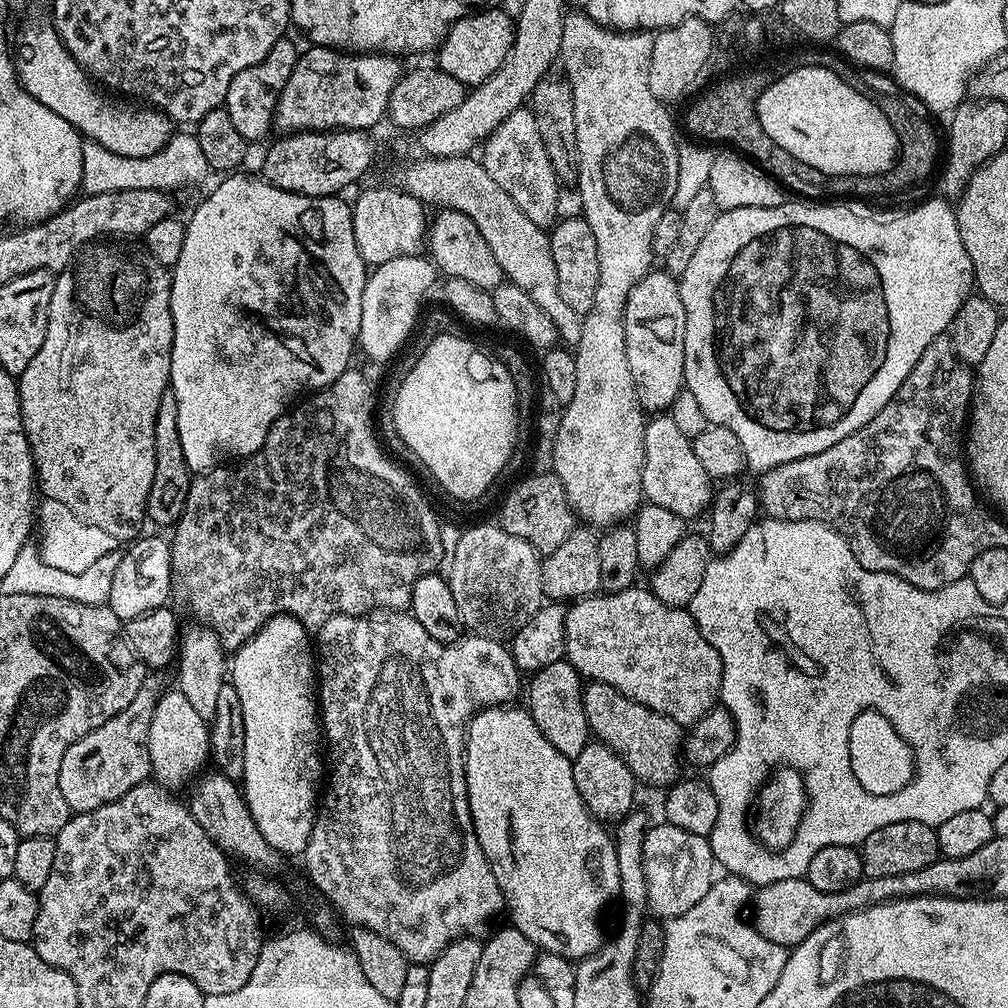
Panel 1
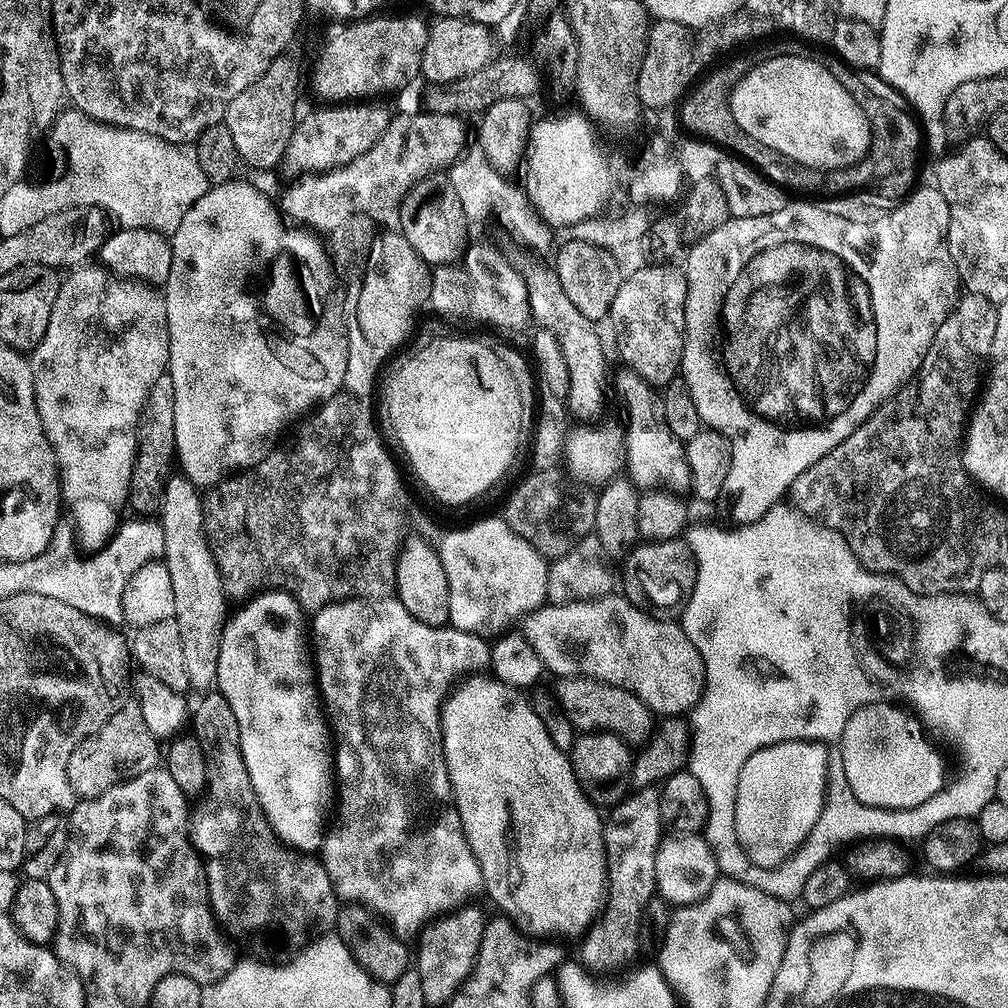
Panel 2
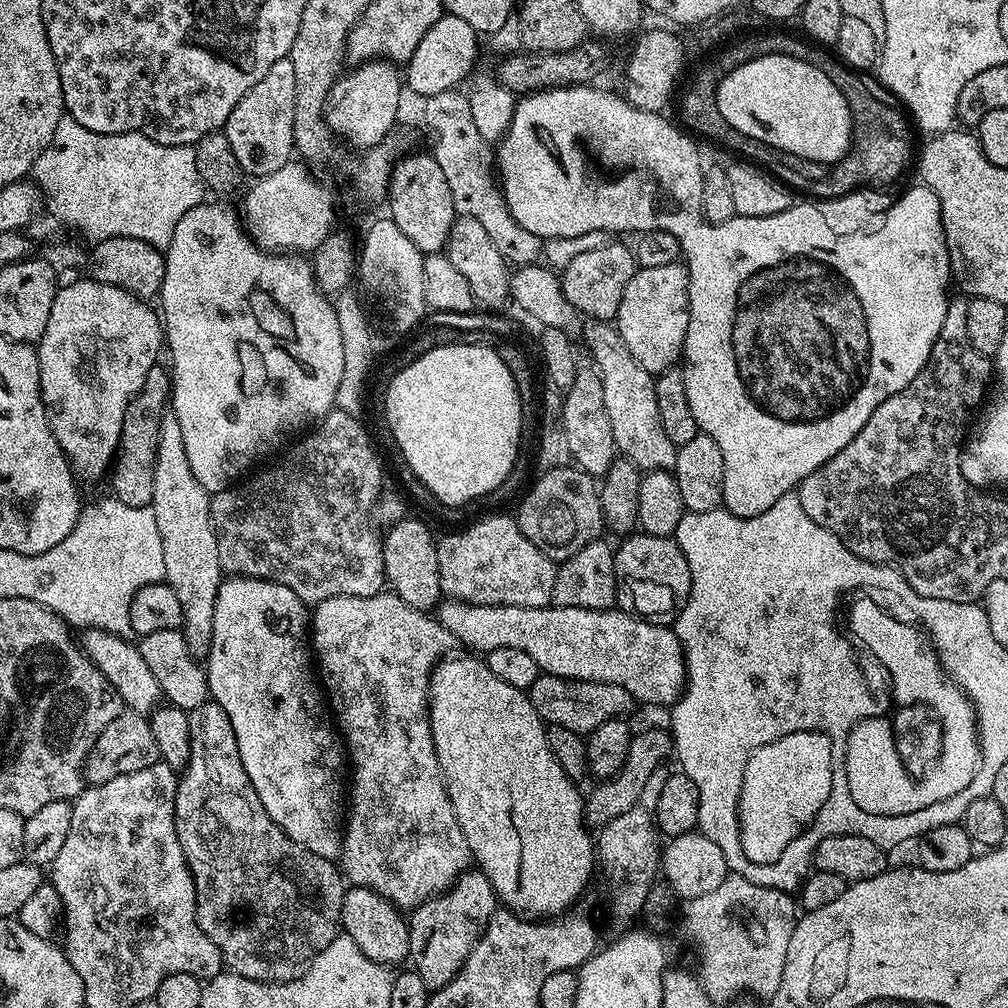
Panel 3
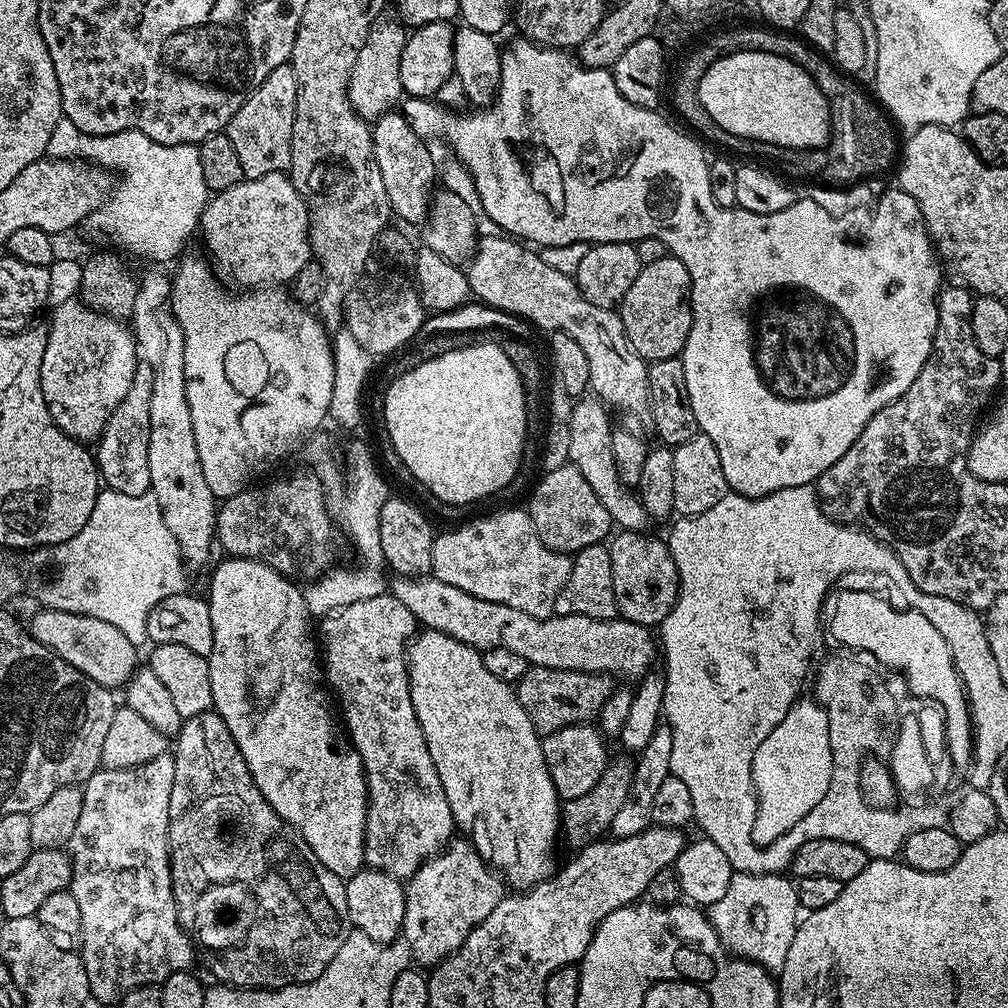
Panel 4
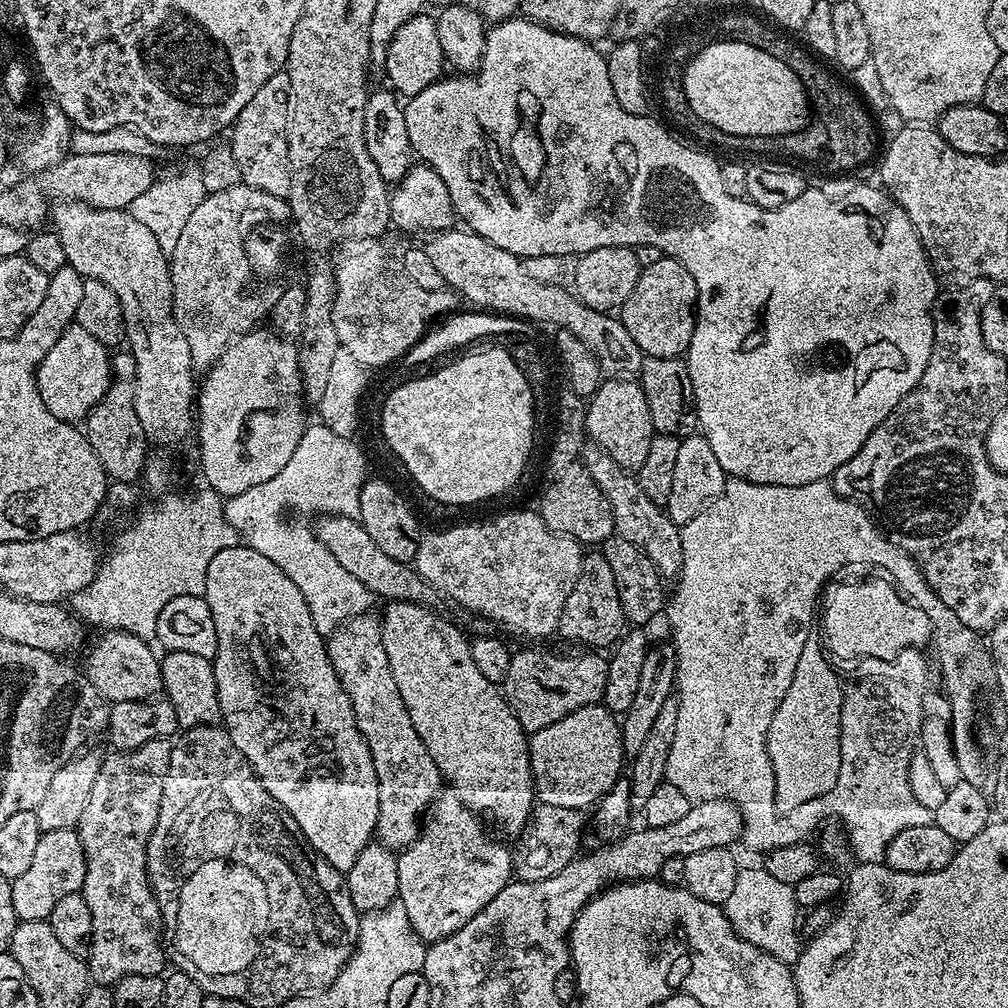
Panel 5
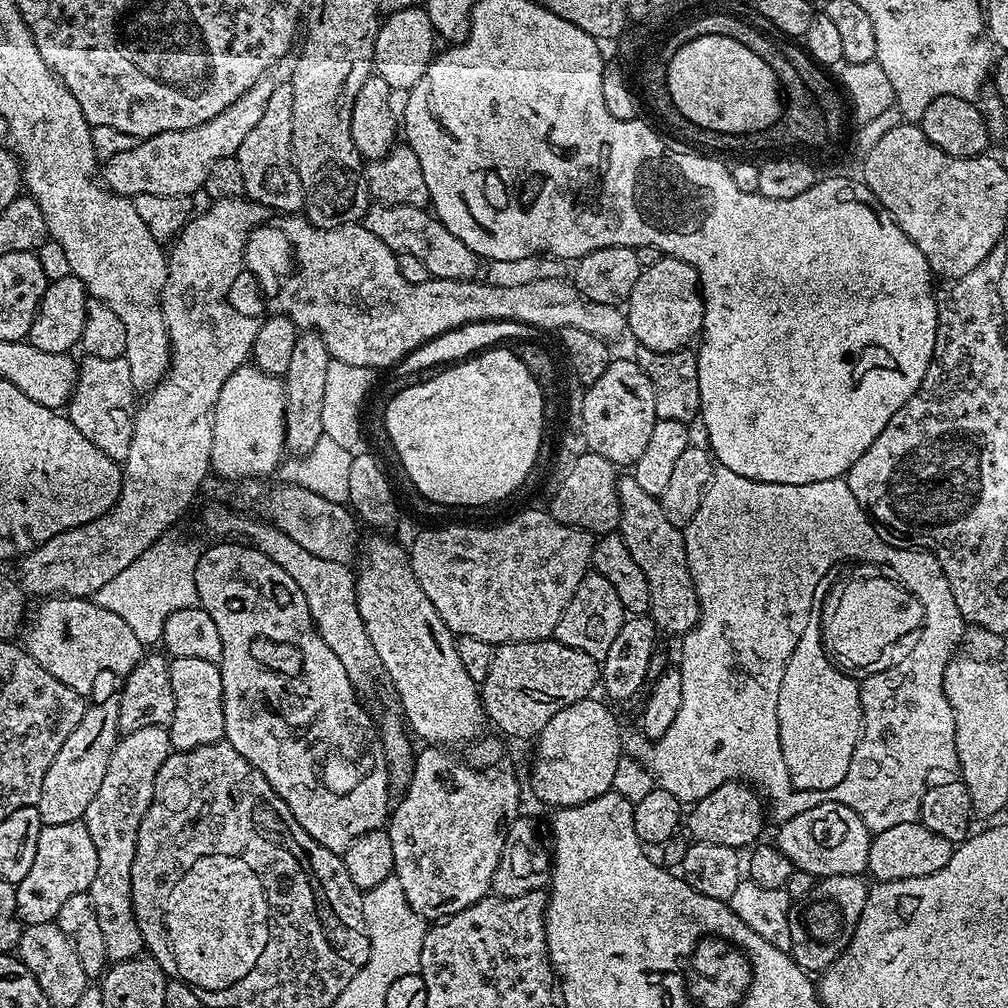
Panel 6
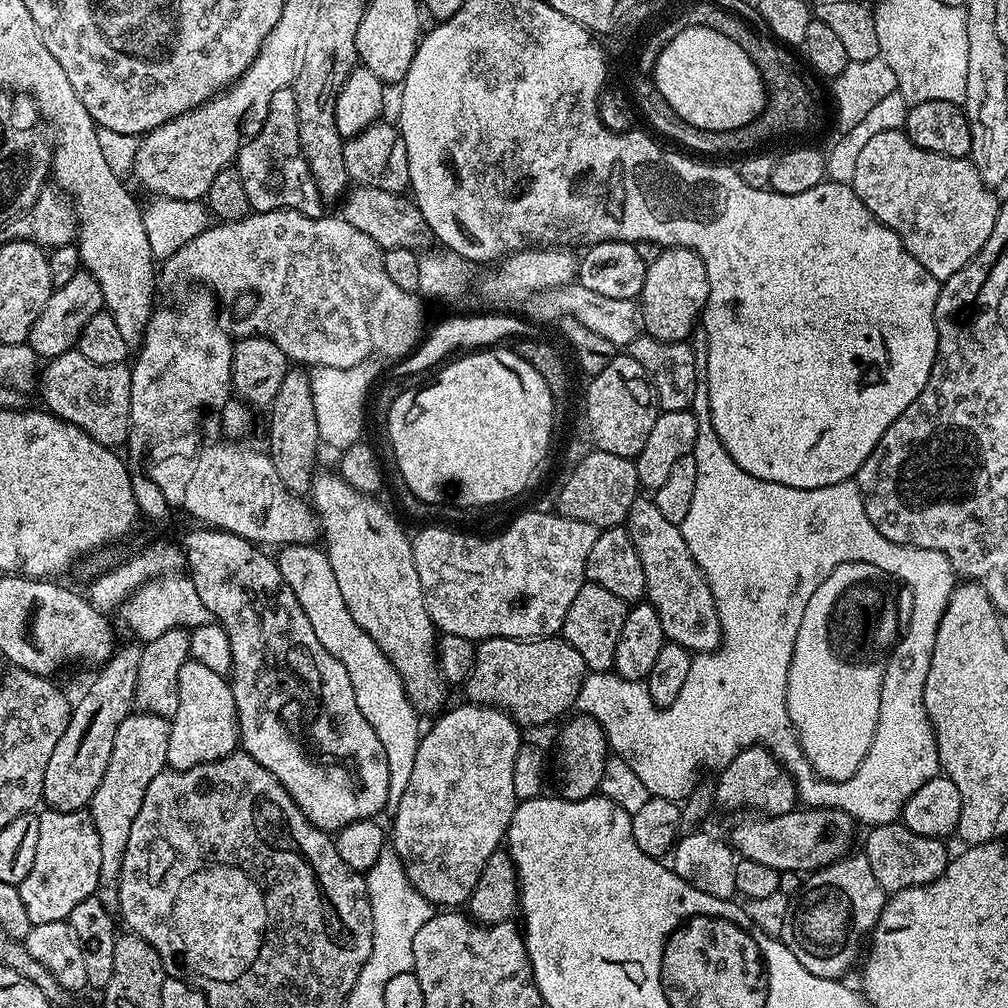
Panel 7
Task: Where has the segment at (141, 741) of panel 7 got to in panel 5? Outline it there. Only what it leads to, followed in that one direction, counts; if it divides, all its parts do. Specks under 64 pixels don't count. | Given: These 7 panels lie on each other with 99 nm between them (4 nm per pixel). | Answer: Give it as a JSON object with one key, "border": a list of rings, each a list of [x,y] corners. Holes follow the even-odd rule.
{"border":[[[171,739],[155,740],[154,742],[146,742],[129,752],[116,750],[111,753],[113,756],[105,755],[100,762],[98,778],[94,778],[94,787],[90,790],[90,802],[86,802],[86,810],[82,810],[82,818],[78,825],[78,831],[82,838],[82,850],[86,854],[86,878],[82,891],[86,898],[86,906],[90,906],[90,918],[94,921],[92,945],[88,951],[86,963],[91,983],[96,986],[114,986],[119,980],[127,976],[134,974],[160,976],[165,971],[164,952],[166,953],[166,944],[162,939],[160,907],[156,901],[156,895],[152,892],[152,883],[148,880],[148,843],[150,842],[150,834],[154,830],[154,822],[158,822],[158,806],[162,806],[162,782],[166,778],[166,766],[170,766],[172,745]]]}

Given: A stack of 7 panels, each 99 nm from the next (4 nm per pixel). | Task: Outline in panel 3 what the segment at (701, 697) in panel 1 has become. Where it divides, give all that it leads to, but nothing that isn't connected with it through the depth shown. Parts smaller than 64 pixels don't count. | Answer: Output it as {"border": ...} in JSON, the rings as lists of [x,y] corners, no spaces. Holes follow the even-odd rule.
{"border":[[[451,598],[441,599],[438,605],[438,619],[441,626],[450,630],[454,638],[461,644],[465,644],[465,649],[471,650],[476,654],[487,654],[490,650],[498,650],[498,646],[514,646],[514,650],[526,650],[534,662],[538,662],[541,673],[549,676],[561,676],[567,680],[589,680],[590,682],[606,682],[614,686],[622,686],[631,694],[633,701],[644,704],[665,704],[671,706],[684,695],[684,686],[688,682],[688,671],[684,661],[684,648],[680,640],[676,637],[675,631],[671,627],[663,624],[652,624],[644,620],[641,616],[632,616],[628,612],[620,611],[619,607],[611,608],[558,608],[549,606],[546,608],[527,608],[526,606],[486,606],[485,604],[467,604],[465,600],[453,600]]]}

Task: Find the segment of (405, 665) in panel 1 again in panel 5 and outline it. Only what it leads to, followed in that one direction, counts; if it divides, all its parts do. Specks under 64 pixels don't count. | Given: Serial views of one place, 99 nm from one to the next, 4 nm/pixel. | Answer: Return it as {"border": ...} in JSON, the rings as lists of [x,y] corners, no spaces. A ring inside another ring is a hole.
{"border":[[[372,614],[350,618],[332,631],[326,643],[328,657],[334,666],[334,672],[338,674],[338,682],[342,682],[342,690],[350,694],[358,730],[362,738],[366,738],[366,746],[370,746],[370,758],[374,758],[374,774],[378,774],[378,822],[375,839],[393,850],[409,848],[416,841],[425,812],[442,791],[442,777],[438,766],[434,766],[434,758],[430,758],[430,750],[426,750],[422,738],[418,738],[414,722],[410,722],[402,694],[398,694],[386,650],[380,641],[380,620],[372,617]]]}

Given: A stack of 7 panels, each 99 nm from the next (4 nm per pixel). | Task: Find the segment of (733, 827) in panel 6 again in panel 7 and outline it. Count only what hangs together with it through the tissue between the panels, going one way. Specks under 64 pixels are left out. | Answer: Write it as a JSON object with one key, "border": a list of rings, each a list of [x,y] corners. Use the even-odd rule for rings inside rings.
{"border":[[[754,747],[742,750],[729,762],[725,768],[719,769],[716,780],[715,803],[721,808],[752,808],[753,813],[762,816],[781,816],[797,811],[798,808],[798,785],[792,779],[792,775],[772,757],[772,753],[767,748]]]}

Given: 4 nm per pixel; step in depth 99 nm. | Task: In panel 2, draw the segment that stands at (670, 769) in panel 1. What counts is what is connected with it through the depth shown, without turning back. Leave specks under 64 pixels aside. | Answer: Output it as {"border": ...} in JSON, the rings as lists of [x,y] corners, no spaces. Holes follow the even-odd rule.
{"border":[[[570,676],[559,681],[554,688],[560,708],[572,727],[581,733],[609,732],[621,736],[629,746],[643,746],[652,738],[654,713],[632,692],[610,686],[601,680],[587,680],[585,676]]]}

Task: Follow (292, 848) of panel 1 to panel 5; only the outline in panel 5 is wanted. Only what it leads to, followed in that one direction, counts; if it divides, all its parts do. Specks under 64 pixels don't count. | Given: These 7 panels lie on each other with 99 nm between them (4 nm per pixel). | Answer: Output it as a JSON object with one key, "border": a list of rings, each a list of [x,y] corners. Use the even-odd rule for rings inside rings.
{"border":[[[247,546],[227,548],[210,561],[206,570],[206,590],[203,598],[210,606],[210,614],[214,614],[214,626],[218,638],[218,650],[211,660],[214,670],[214,682],[218,686],[218,702],[220,703],[220,720],[222,726],[230,734],[234,746],[242,750],[242,754],[248,760],[248,764],[256,772],[256,777],[262,782],[262,786],[284,809],[298,822],[302,834],[308,839],[308,845],[321,853],[326,860],[332,861],[332,865],[346,874],[350,866],[354,866],[354,858],[363,850],[366,844],[373,843],[378,822],[378,774],[374,774],[374,758],[370,758],[370,746],[366,746],[366,738],[358,730],[358,722],[354,718],[354,706],[350,702],[350,694],[342,690],[342,682],[338,682],[338,674],[334,672],[334,666],[328,657],[328,645],[325,637],[320,635],[314,626],[314,618],[310,618],[306,598],[302,598],[302,590],[274,566],[270,558],[264,554],[258,554],[258,550]]]}

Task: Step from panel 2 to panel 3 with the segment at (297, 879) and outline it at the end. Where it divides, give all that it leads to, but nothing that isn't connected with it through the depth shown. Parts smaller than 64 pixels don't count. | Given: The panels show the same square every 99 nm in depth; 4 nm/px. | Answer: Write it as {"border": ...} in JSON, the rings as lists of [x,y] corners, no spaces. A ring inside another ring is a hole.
{"border":[[[209,702],[188,713],[188,721],[190,722],[190,758],[188,765],[178,776],[174,810],[176,811],[178,842],[182,842],[184,855],[190,861],[192,877],[196,883],[198,926],[202,926],[206,938],[210,938],[210,942],[218,946],[224,959],[225,969],[251,980],[263,980],[265,984],[283,984],[285,980],[297,980],[308,969],[313,958],[322,950],[326,950],[326,946],[330,946],[330,942],[334,942],[336,936],[341,935],[340,919],[346,881],[333,861],[306,850],[306,846],[298,846],[298,842],[294,842],[294,838],[290,838],[290,834],[286,834],[282,826],[278,826],[278,822],[270,818],[270,814],[266,814],[266,806],[262,806],[262,798],[258,798],[258,790],[254,790],[250,782],[250,774],[246,774],[246,766],[242,766],[242,754],[238,754],[238,738],[234,738],[234,726],[230,726],[230,718],[226,718],[226,710],[222,710],[222,706],[218,706],[215,702]]]}

